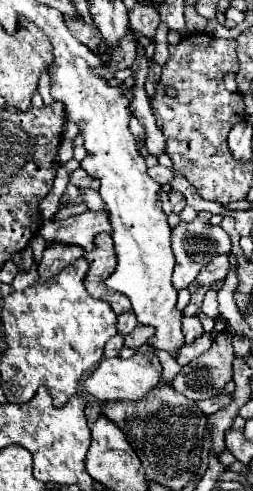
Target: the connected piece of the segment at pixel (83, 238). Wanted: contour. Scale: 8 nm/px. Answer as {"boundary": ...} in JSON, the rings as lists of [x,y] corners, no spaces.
{"boundary":[[[86,211],[66,221],[46,221],[40,235],[46,241],[64,241],[80,245],[84,251],[94,249],[94,237],[102,231],[110,233],[110,221],[104,211]]]}

